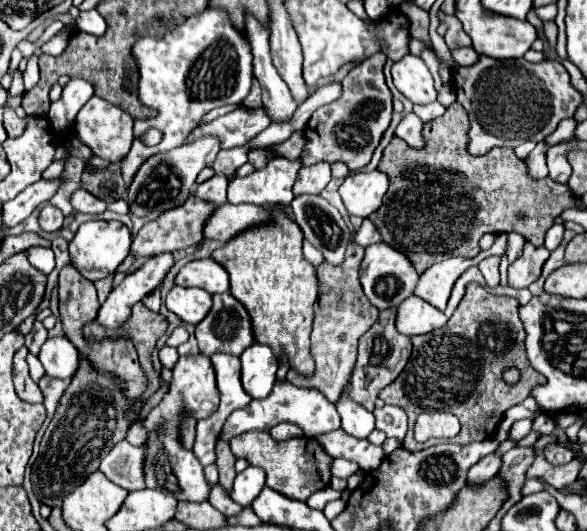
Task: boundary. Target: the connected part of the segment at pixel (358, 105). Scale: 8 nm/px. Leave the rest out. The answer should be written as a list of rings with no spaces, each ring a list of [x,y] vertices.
[[[377,52],[367,60],[363,60],[357,68],[349,70],[349,74],[343,78],[341,98],[313,112],[305,128],[307,144],[301,154],[303,166],[315,164],[317,160],[323,160],[323,162],[343,160],[351,170],[357,170],[371,160],[373,150],[377,148],[383,132],[387,130],[391,122],[391,112],[393,112],[393,106],[391,106],[393,96],[383,76],[385,62],[387,62],[387,56],[383,52]]]

